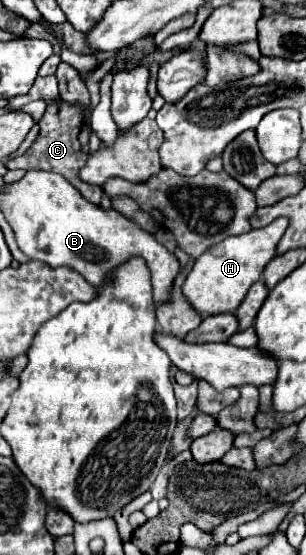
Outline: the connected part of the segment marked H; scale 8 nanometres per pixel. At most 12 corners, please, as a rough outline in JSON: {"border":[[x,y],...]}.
{"border":[[288,219],[228,237],[182,285],[204,315],[236,311]]}

